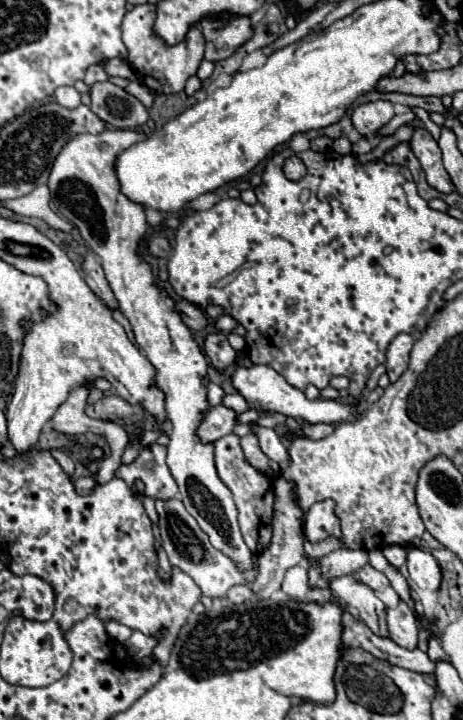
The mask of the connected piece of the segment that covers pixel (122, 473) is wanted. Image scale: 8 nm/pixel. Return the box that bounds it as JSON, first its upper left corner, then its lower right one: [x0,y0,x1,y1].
[115,444,179,500]

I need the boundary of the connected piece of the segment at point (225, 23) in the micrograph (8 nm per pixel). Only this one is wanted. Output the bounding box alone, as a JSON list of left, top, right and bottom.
[201,16,253,62]

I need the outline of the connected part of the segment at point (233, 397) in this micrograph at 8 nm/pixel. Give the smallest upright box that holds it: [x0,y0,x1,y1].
[222,392,249,414]

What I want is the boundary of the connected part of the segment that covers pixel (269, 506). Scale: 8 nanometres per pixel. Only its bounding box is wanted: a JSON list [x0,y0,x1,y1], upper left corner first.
[213,434,273,552]

